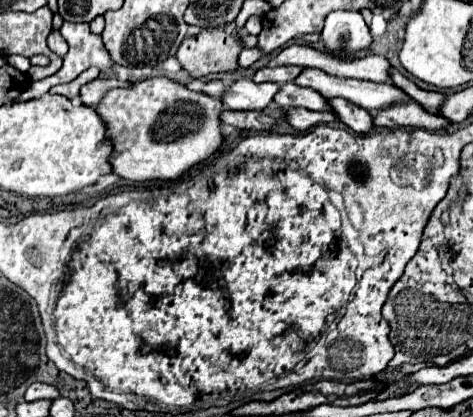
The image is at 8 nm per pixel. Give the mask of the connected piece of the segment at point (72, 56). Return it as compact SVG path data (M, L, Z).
M63 23L59 31L69 45L62 67L56 75L28 85L26 91L18 95L18 101L38 99L44 93L48 93L54 85L74 81L88 67L98 67L102 71L112 69L112 61L108 57L108 51L104 51L104 43L100 41L100 35L92 35L88 23L80 23L80 25Z

